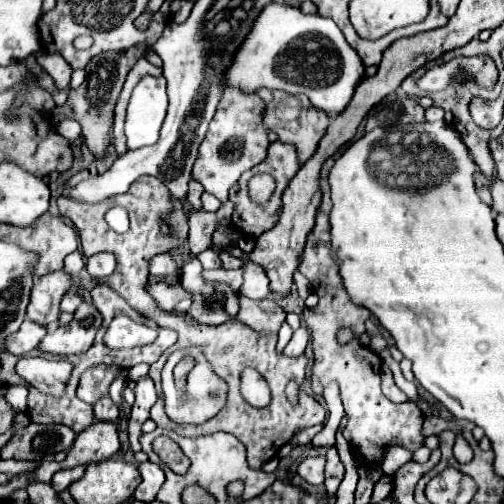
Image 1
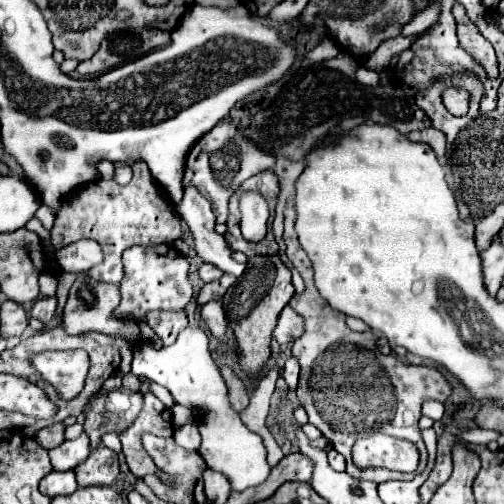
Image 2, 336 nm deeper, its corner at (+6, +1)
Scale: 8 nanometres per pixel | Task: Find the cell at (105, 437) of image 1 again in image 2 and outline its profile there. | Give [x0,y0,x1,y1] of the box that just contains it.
[75,444,119,486]

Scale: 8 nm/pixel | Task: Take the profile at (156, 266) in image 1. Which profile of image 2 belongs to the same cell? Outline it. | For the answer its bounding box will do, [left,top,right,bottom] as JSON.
[199,262,223,282]

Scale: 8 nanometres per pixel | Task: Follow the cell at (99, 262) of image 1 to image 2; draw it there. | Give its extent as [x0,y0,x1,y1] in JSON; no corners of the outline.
[55,240,103,274]

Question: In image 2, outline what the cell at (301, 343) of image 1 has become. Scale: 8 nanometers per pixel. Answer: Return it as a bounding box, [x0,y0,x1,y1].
[283,356,299,390]

